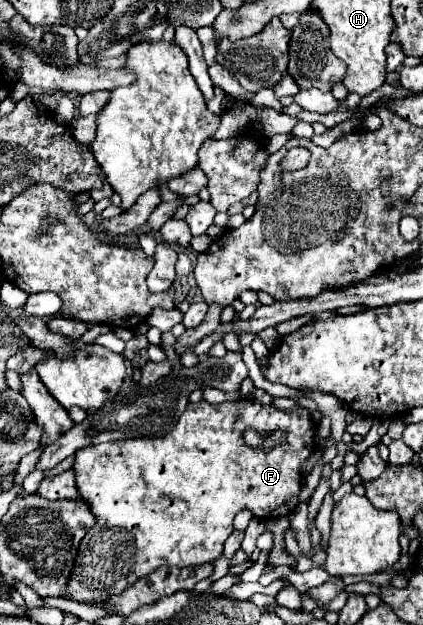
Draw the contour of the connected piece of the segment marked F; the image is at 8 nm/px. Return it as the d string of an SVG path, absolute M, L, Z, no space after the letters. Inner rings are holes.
M205 400L187 406L187 410L179 416L175 428L165 434L163 438L129 438L129 440L119 440L119 442L111 442L111 444L97 444L97 446L85 446L79 448L75 452L75 480L77 480L77 490L79 490L79 498L83 498L83 502L89 504L93 516L95 516L95 524L89 528L87 536L83 536L77 556L75 556L75 564L67 582L67 598L75 600L75 602L107 602L111 596L125 592L131 584L135 584L135 580L147 576L149 572L155 572L161 566L177 566L177 568L189 568L189 566L199 566L205 562L215 562L221 552L223 552L223 542L227 540L227 536L233 532L233 518L241 508L249 508L253 510L253 514L260 519L276 519L289 516L297 506L297 496L303 484L303 472L301 466L303 462L311 456L311 452L315 450L315 436L317 436L317 428L315 422L309 420L309 414L305 408L297 408L293 412L279 412L273 404L259 404L253 400L233 400L233 402L223 402L223 404L209 404ZM251 426L253 430L285 430L287 432L287 444L285 446L277 446L271 452L261 452L261 450L253 450L245 444L243 440L243 430Z

